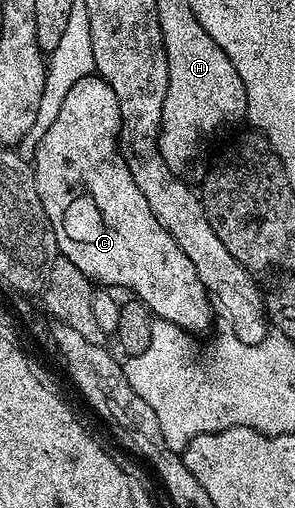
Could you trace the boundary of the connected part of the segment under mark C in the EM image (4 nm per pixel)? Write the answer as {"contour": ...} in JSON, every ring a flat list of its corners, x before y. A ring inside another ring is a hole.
{"contour":[[90,75,79,79,75,83,75,87,71,87,71,91,67,91,67,99,63,99,63,107,59,107,59,115,55,115,51,127,47,127,47,131,43,134,43,139,39,139,39,147,31,159,33,174,35,175,35,191,39,191,39,203,43,203,43,211,47,211,47,219,55,231,57,252,71,263,75,263,75,267,79,267,79,271,83,271,83,275,87,275,90,281,98,286,113,287,109,285,118,285,121,289,130,289,133,292,130,294,136,300,144,303,154,318,170,321,178,325,180,329,184,329,186,333,198,335,197,333,203,332,212,323,213,317,215,318,215,310,209,302,209,296,195,271,195,266,191,264,191,259,187,259,187,255,179,247,179,243,175,243,175,239,159,223,159,219,151,211,147,199,143,199,143,191,139,191,139,187,135,187,135,179,131,179,131,171,125,165,125,160,121,158,120,131,119,99,115,99,115,91,111,91,111,87,102,77]]}

